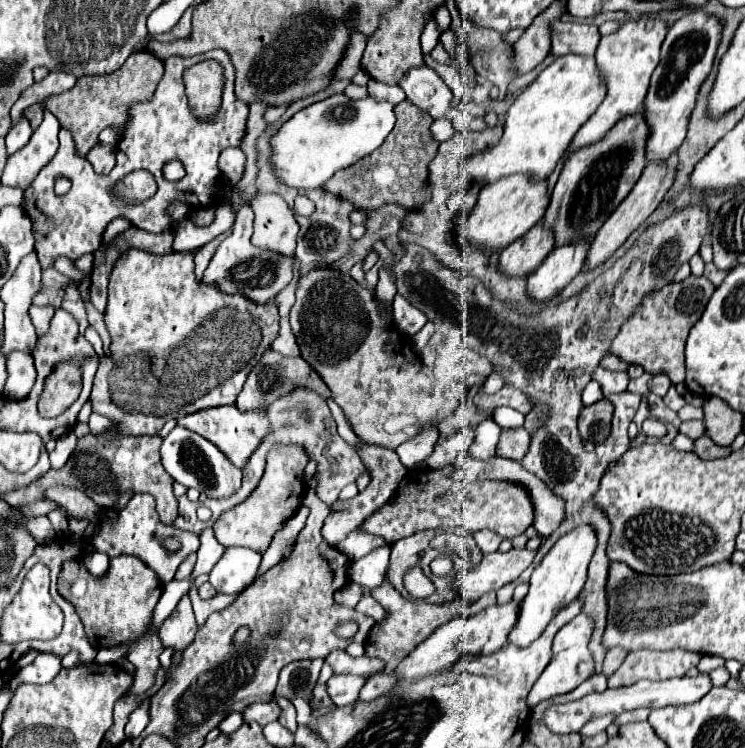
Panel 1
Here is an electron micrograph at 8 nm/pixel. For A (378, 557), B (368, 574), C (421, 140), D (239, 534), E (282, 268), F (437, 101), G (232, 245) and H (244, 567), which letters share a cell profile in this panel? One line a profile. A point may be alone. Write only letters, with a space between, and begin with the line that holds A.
A B
C
D
E G
F
H

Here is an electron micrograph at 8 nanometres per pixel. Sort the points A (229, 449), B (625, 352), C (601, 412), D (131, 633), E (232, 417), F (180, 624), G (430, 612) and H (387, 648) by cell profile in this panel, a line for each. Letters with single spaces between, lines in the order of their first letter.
A E
B
C
D
F
G H

